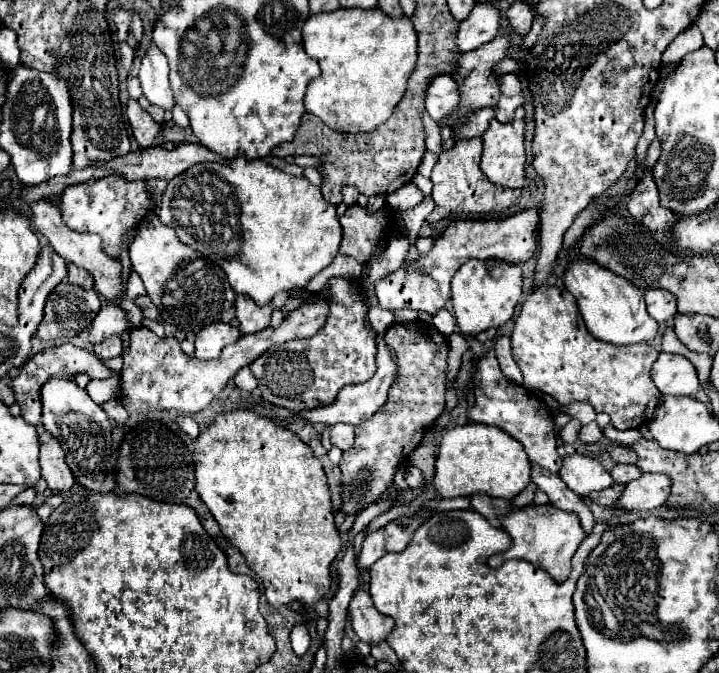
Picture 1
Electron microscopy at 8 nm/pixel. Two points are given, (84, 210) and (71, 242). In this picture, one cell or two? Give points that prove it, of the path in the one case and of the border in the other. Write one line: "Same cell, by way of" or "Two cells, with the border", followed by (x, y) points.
Two cells, with the border (60, 206), (63, 223), (67, 224), (67, 227), (76, 232), (100, 235), (103, 251), (109, 257), (120, 261)

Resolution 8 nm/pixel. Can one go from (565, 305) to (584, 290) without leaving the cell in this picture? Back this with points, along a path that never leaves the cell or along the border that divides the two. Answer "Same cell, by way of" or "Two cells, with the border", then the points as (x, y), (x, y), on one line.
Two cells, with the border (565, 288), (577, 300), (577, 305), (587, 326), (587, 331), (595, 339), (600, 339), (605, 343), (616, 346), (631, 346), (644, 343)

